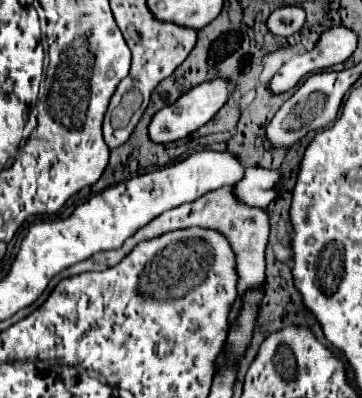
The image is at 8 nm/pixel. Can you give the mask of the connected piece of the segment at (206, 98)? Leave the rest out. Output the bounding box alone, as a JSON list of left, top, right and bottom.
[150,80,230,144]

